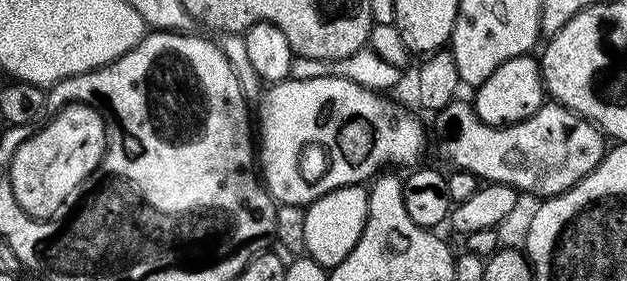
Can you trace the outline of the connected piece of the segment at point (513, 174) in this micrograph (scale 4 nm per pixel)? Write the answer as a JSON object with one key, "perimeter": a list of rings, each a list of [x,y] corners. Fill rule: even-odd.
{"perimeter":[[[455,100],[442,110],[436,111],[434,118],[437,119],[433,126],[437,129],[437,150],[450,162],[450,167],[471,172],[478,180],[486,183],[512,186],[521,192],[526,190],[529,194],[538,194],[538,199],[544,200],[552,198],[554,194],[562,194],[564,190],[583,180],[583,176],[591,173],[607,153],[606,135],[592,122],[580,118],[574,110],[569,110],[566,106],[546,104],[521,122],[488,126],[468,101],[461,101]]]}

